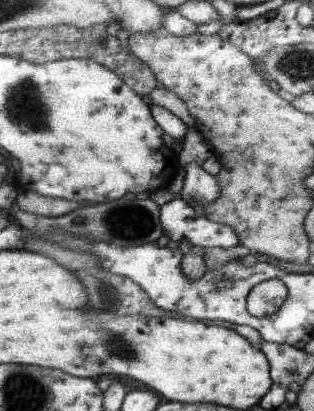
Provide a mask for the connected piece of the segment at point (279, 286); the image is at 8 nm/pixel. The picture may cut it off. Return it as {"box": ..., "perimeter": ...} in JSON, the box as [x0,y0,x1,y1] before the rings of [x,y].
{"box":[247,279,288,318],"perimeter":[[[268,279],[256,283],[247,296],[247,312],[256,318],[275,314],[288,296],[282,279]]]}

